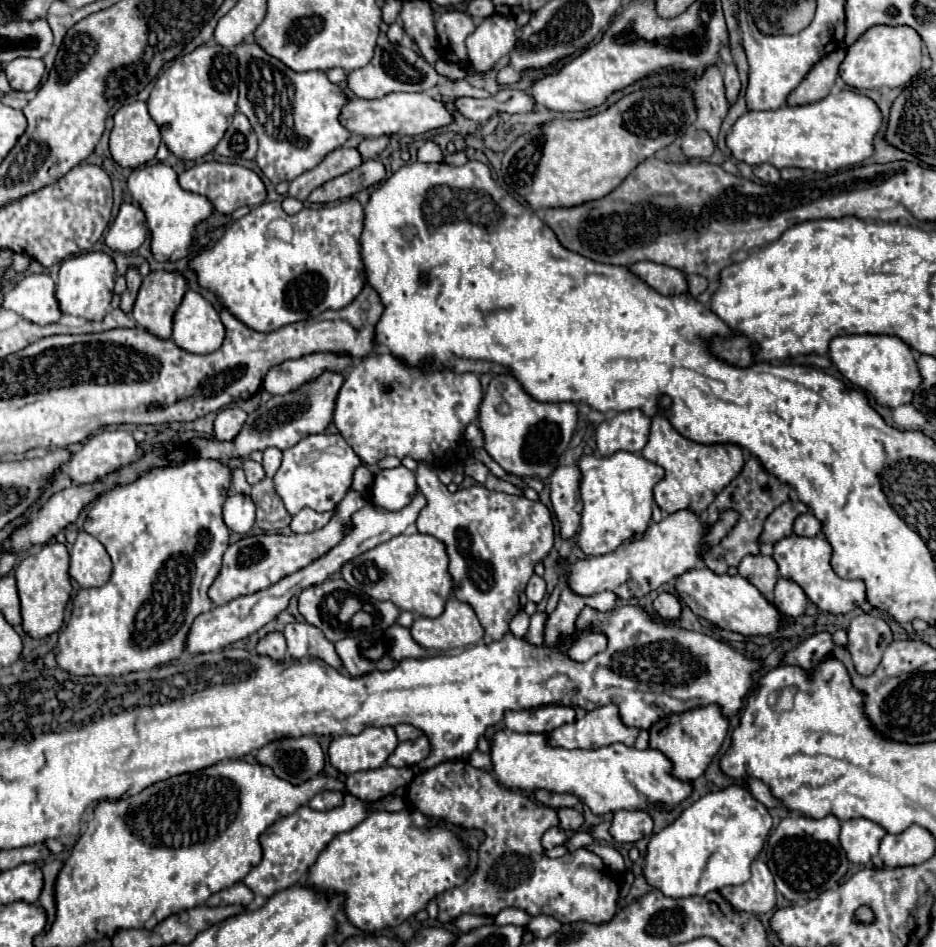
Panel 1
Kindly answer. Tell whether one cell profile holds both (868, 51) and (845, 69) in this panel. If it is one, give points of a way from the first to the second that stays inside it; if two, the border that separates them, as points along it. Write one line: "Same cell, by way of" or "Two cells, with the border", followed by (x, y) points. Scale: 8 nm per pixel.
Same cell, by way of (855, 57)

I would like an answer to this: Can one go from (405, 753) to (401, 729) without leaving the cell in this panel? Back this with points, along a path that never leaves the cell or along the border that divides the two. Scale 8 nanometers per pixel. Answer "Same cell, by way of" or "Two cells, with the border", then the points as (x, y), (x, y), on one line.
Two cells, with the border (399, 742), (414, 741), (417, 740), (419, 737), (422, 737), (423, 735)

